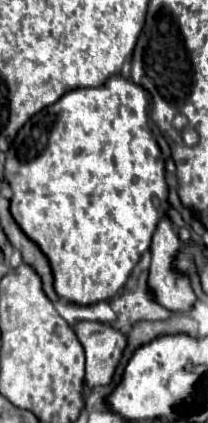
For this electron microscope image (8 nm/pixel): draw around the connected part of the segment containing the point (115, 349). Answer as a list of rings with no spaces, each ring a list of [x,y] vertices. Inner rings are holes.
[[[78,322],[74,332],[86,352],[86,386],[94,388],[100,384],[110,384],[126,346],[126,336],[98,322]]]

